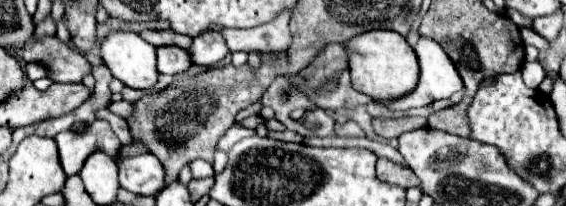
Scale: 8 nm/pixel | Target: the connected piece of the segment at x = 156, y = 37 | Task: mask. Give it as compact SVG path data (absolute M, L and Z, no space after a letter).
M142 31L142 39L146 39L148 43L162 47L162 45L182 45L182 49L190 51L190 41L192 37L188 35L178 35L174 31Z

